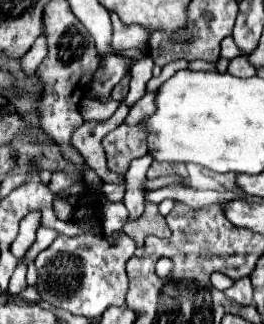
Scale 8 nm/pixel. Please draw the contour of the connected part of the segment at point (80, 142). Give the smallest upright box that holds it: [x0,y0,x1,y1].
[71,100,129,183]

